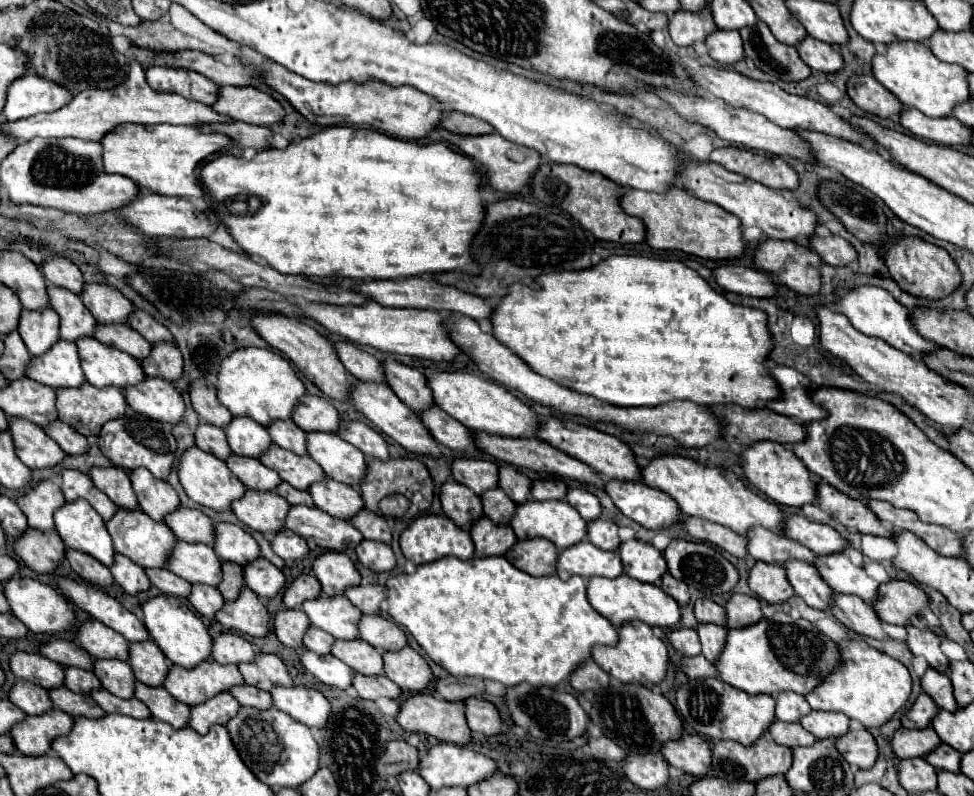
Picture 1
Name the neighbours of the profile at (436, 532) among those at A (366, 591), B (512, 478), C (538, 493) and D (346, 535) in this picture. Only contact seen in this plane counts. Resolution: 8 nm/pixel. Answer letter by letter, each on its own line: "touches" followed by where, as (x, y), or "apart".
A: apart
B: apart
C: apart
D: apart

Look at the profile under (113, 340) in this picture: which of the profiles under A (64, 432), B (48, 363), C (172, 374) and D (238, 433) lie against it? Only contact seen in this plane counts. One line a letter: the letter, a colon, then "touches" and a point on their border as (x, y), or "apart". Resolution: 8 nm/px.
A: apart
B: apart
C: touches (147, 353)
D: apart

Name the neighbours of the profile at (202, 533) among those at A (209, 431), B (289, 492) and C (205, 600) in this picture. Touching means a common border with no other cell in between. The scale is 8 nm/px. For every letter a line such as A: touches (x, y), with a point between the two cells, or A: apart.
A: apart
B: apart
C: apart

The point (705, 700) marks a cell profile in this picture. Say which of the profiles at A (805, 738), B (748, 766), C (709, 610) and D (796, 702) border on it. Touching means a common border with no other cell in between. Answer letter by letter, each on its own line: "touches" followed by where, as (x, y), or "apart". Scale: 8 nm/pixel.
A: touches (769, 725)
B: touches (738, 741)
C: apart
D: touches (774, 706)

